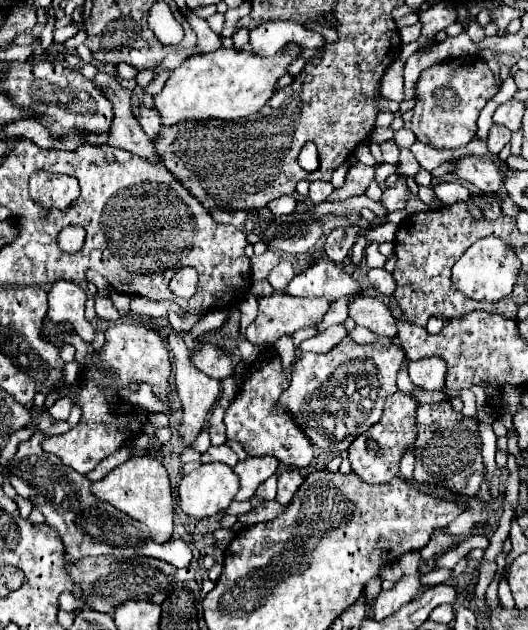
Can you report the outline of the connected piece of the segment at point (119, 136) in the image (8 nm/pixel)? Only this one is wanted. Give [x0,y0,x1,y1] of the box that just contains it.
[94,73,158,161]

